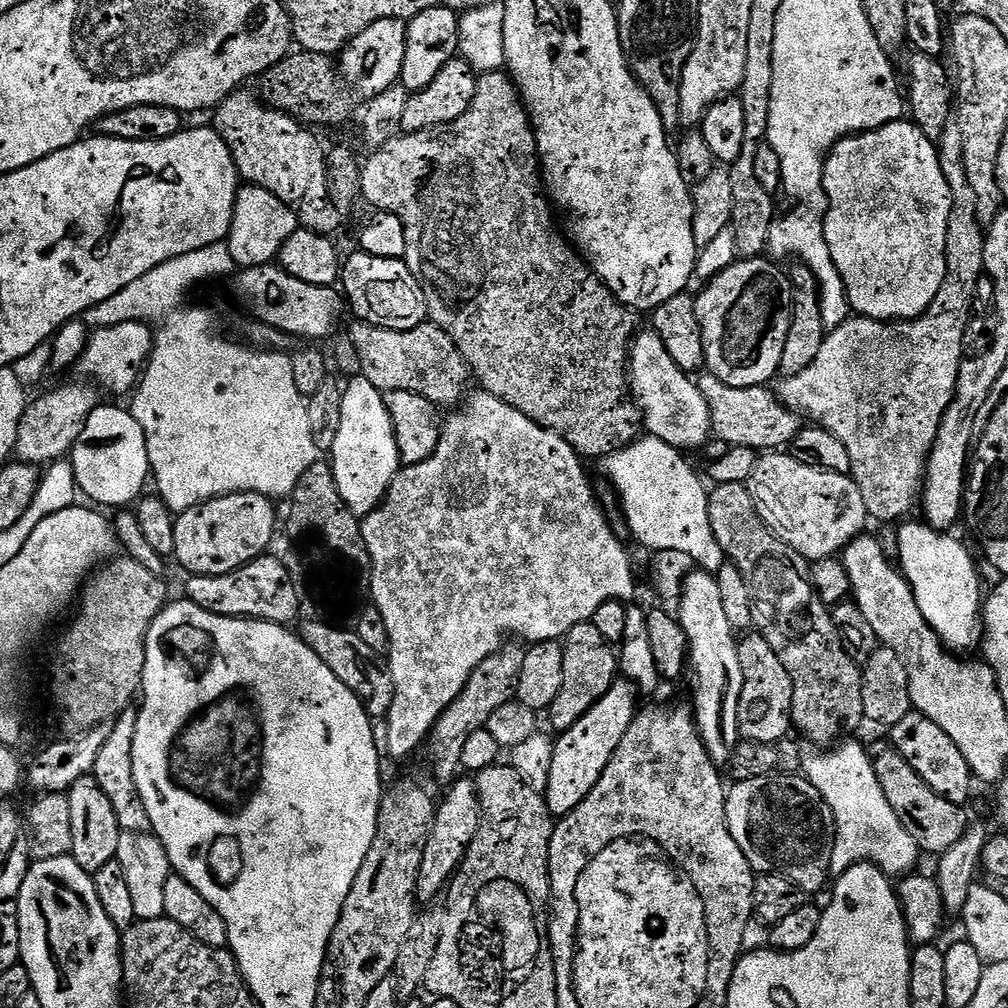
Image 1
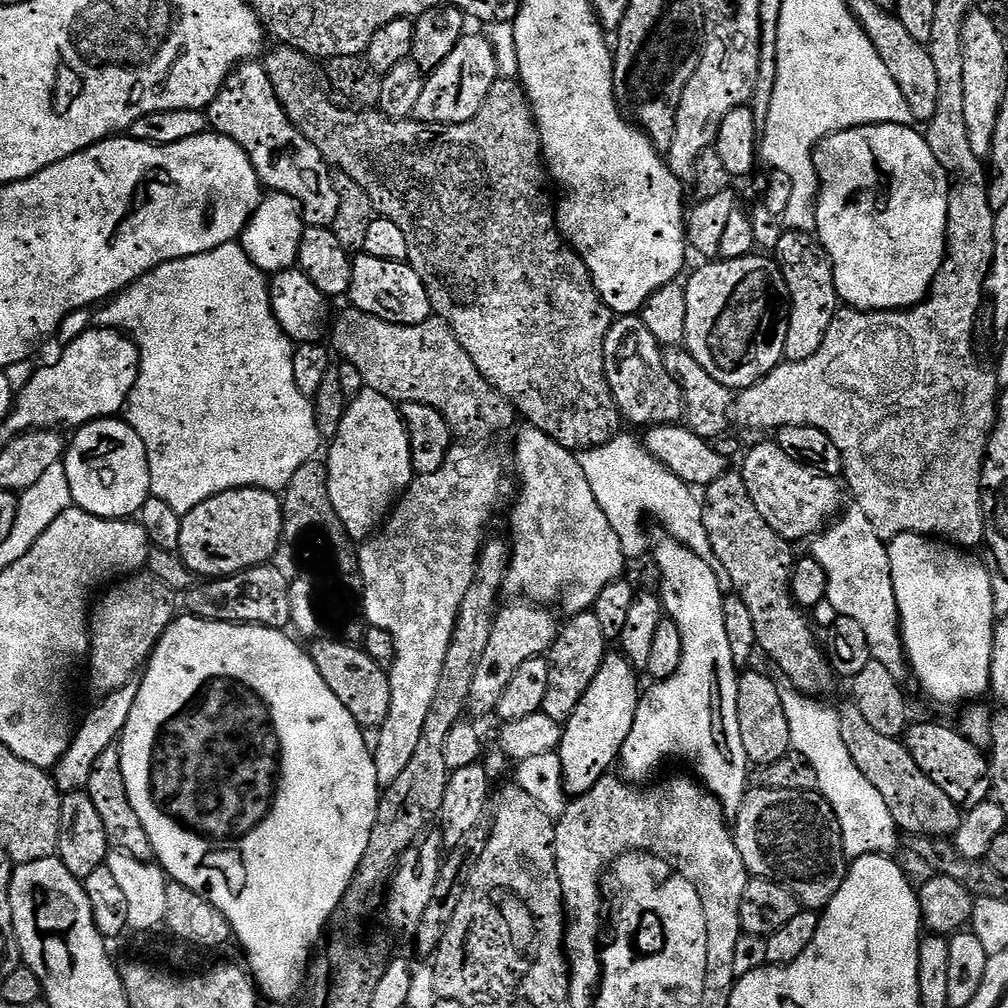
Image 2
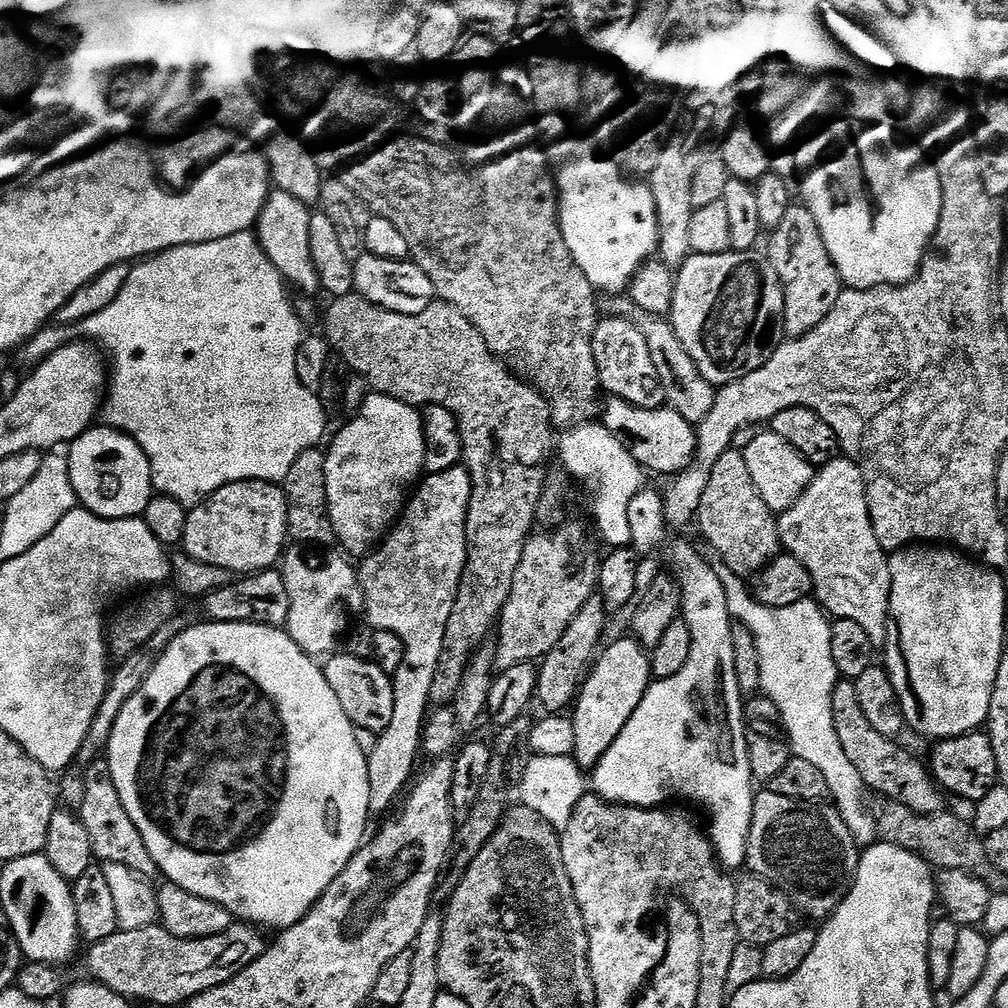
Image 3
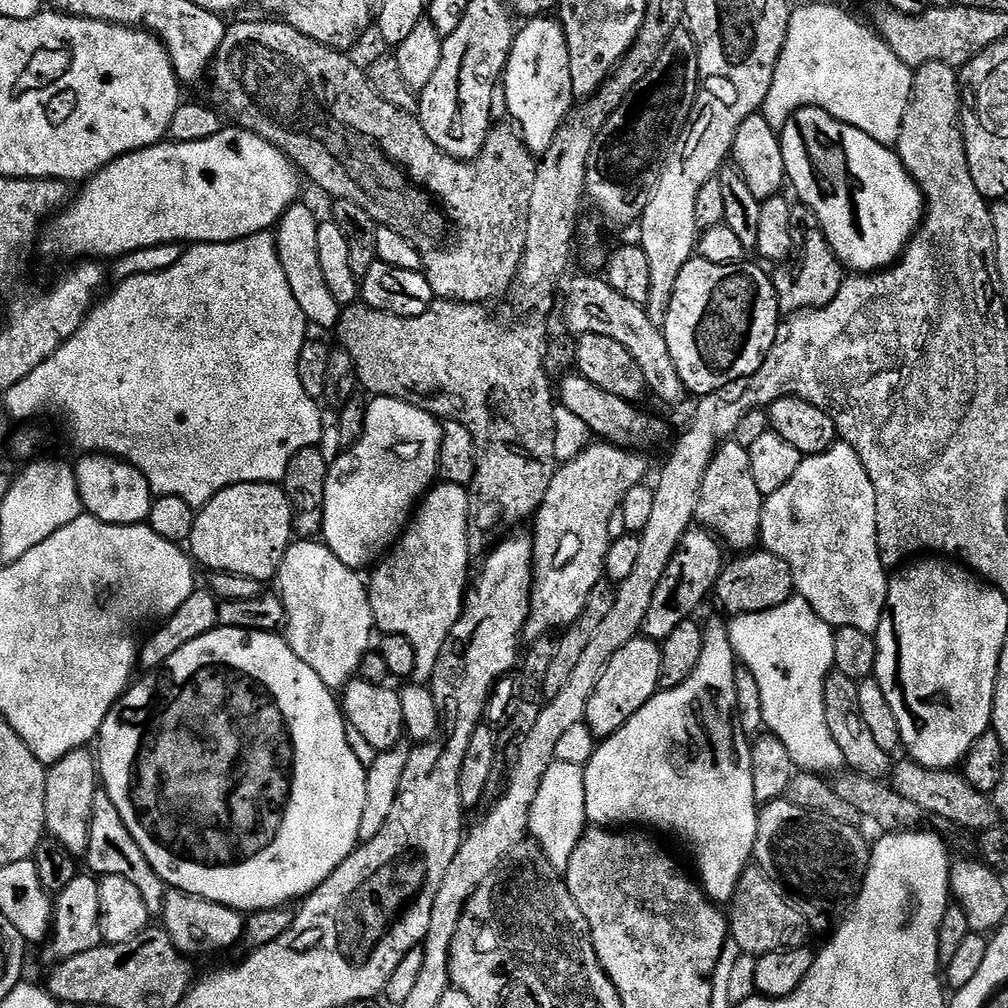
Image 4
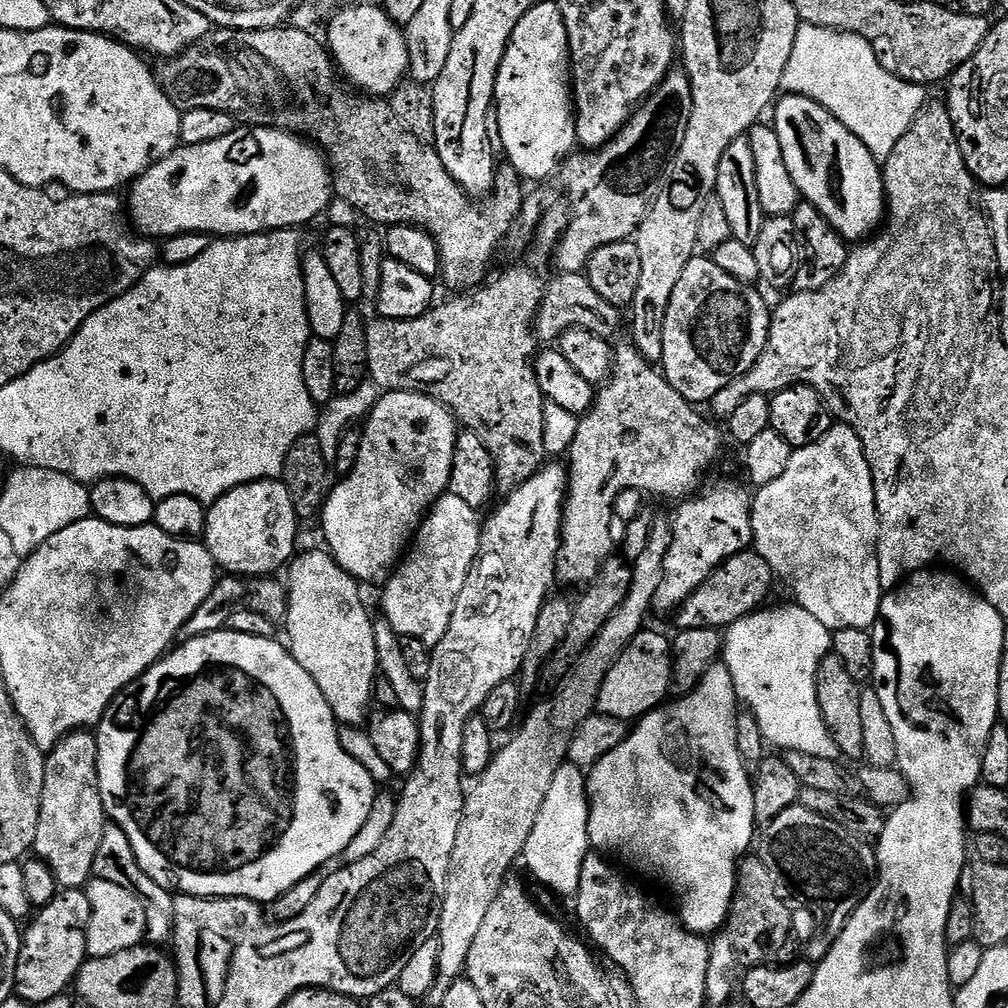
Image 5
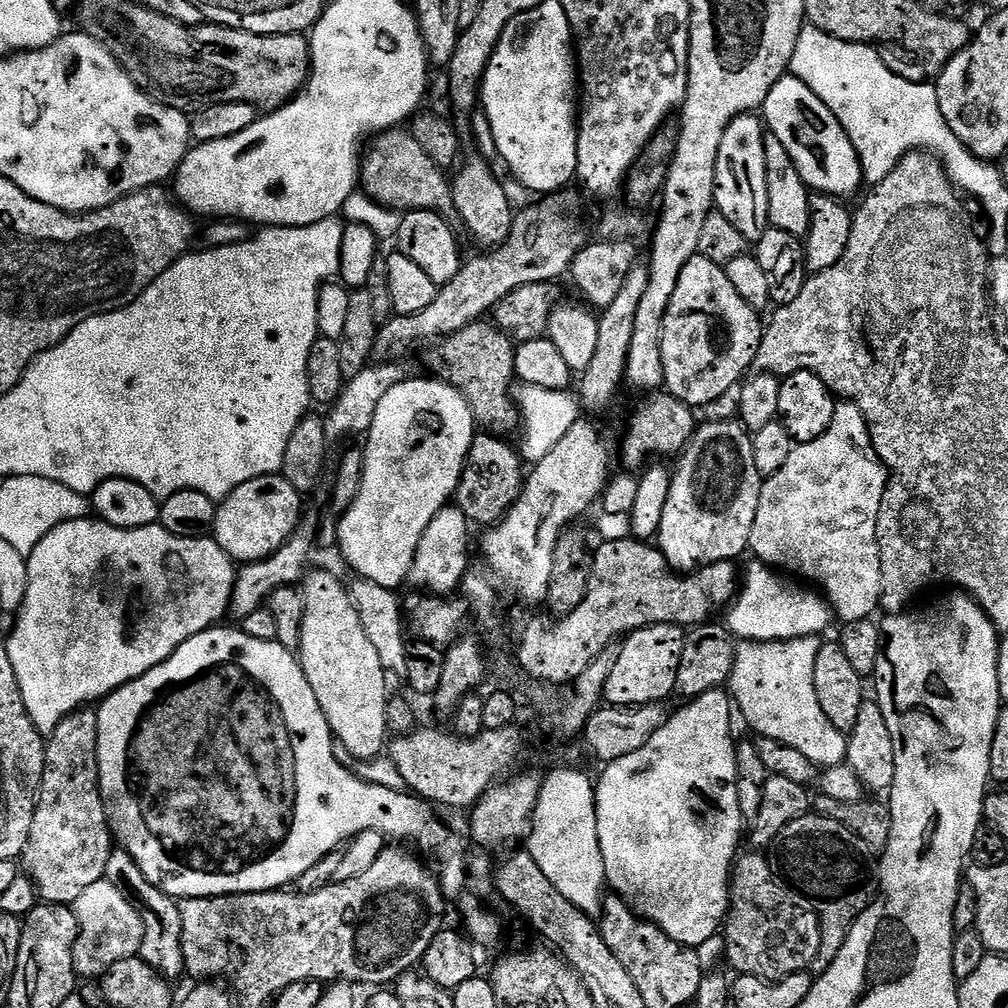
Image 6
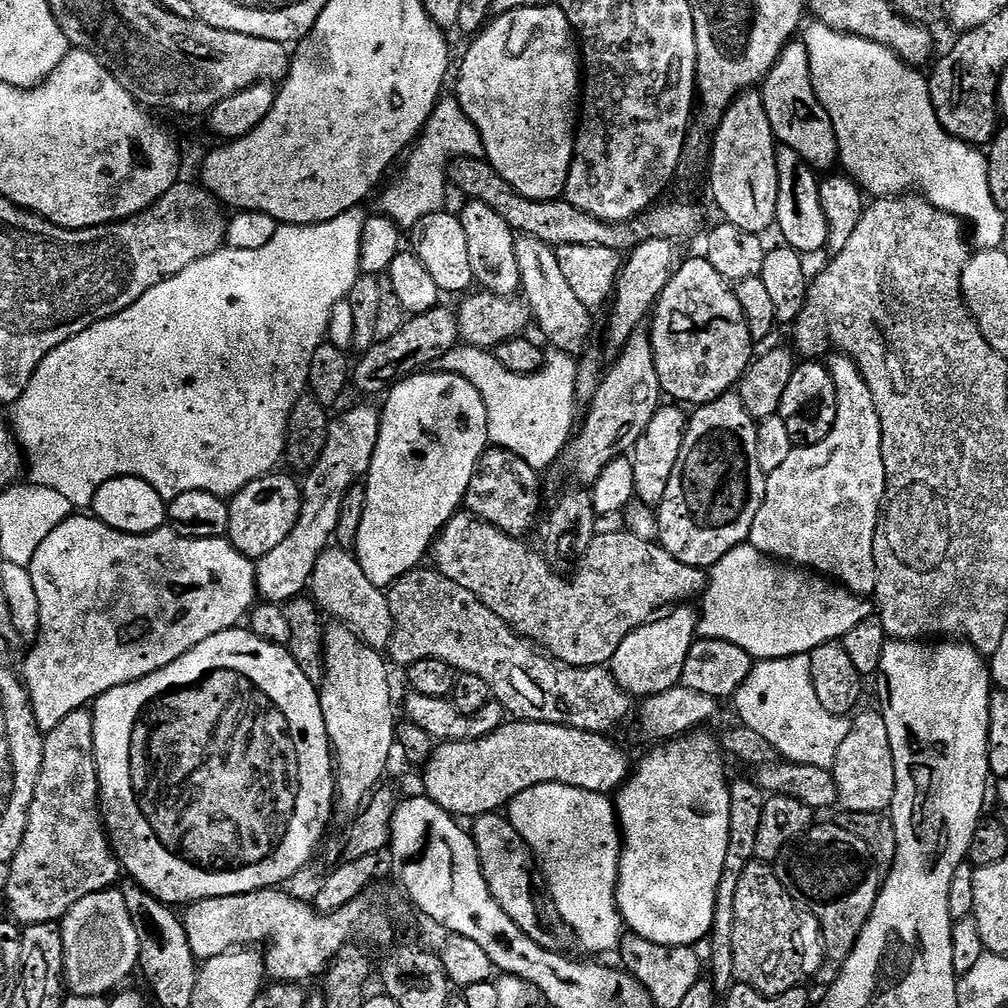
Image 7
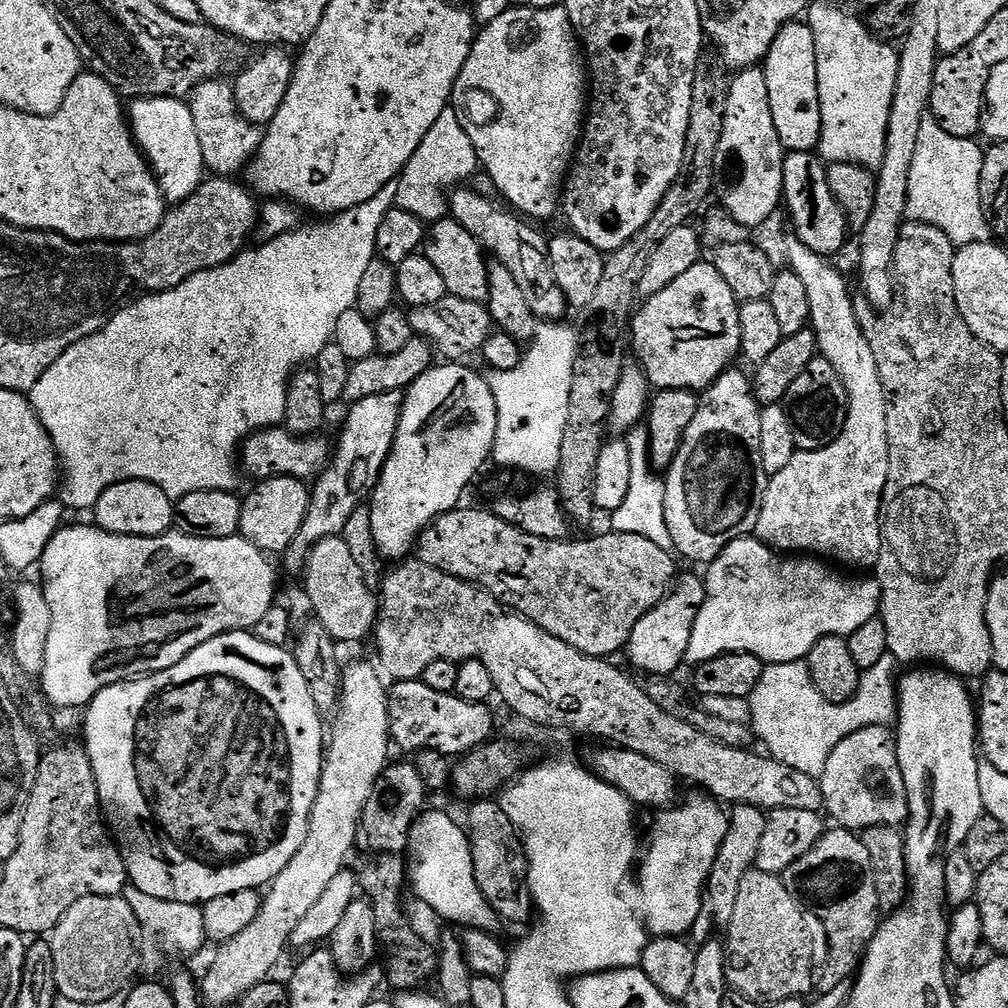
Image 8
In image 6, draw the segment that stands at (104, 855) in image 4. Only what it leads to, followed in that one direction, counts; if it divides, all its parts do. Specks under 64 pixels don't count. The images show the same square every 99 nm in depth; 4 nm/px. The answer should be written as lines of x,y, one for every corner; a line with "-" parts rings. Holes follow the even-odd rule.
113,850
110,862
106,862
104,879
134,906
138,918
142,918
142,946
140,959
147,962
161,977
168,982
176,982
179,976
185,975
184,955
182,954
182,914
179,903
173,897
166,895
160,888
156,888
142,874
142,870
134,858
123,850

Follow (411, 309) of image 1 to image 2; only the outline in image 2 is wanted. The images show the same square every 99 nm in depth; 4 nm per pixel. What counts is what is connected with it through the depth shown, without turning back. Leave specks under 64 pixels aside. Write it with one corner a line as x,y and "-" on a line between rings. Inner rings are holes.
367,254
357,255
352,261
350,304
368,316
376,316
391,324
421,324
433,315
426,286
411,264

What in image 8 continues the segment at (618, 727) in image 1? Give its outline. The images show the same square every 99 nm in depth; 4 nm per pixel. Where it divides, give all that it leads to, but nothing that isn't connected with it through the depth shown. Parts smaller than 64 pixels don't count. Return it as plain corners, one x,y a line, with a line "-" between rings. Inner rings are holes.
681,575
675,581
674,587
664,597
658,606
654,606
634,626
634,630
628,639
626,655
628,660
648,676
671,677
672,672
685,663
684,655
690,646
690,634
694,634
694,622
702,610
704,600
708,597
708,589
705,581
696,576

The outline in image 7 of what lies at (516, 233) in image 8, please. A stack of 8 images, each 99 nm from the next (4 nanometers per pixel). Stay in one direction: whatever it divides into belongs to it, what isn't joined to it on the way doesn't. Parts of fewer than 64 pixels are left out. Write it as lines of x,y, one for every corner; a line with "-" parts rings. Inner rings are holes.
521,235
516,242
516,253
518,254
518,270
520,271
520,287
523,299
532,310
532,318
535,327
540,327
540,332
553,345
555,351
565,352
566,355
576,358
585,351
588,339
592,336
593,313
574,294
574,289
566,283
566,278
558,266
556,248
532,235

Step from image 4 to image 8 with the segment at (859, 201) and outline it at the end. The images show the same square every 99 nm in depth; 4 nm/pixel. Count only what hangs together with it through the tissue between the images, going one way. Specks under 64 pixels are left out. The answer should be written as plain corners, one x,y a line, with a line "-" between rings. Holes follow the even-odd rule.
806,22
787,24
774,38
774,46
770,46
762,67
766,74
766,90
770,90
774,126
780,132
780,140
788,152
811,152
820,147
820,99
818,98
818,62
816,61
816,36
812,27

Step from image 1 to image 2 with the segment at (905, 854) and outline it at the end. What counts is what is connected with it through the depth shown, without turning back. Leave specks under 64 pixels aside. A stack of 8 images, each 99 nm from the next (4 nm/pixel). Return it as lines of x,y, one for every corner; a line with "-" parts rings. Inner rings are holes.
788,686
780,693
782,706
786,714
786,722
790,726
792,747
818,774
816,787
820,795
830,803
842,830
844,855
849,861
859,856
883,856
895,853
902,833
896,827
894,818
886,806
886,798
878,794
878,790
868,781
866,774
858,770
854,758
850,758
850,750
846,750
846,742
842,742
842,726
840,714
835,707
823,704
820,698
804,695

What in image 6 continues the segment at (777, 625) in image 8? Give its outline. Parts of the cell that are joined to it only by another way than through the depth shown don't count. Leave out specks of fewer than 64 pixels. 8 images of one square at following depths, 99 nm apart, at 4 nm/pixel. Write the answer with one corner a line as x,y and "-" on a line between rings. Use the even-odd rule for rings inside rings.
752,562
742,576
735,600
727,609
726,627
733,637
744,642
765,644
771,640
797,640
807,636
819,637
834,621
831,604
819,591
803,592
796,584
779,580
767,564

